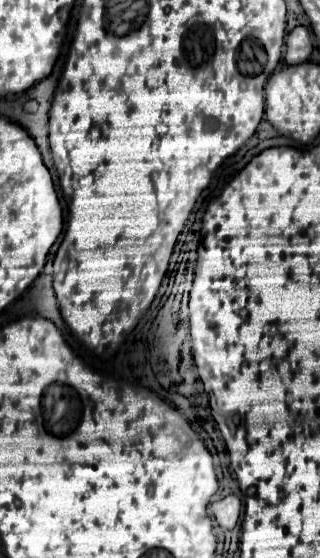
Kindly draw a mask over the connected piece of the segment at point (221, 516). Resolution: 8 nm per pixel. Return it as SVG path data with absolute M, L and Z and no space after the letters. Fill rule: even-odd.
M230 494L230 496L224 496L224 498L216 500L216 502L212 502L210 508L212 508L212 514L214 514L214 518L218 520L218 524L220 524L224 530L232 530L232 528L238 524L242 502L240 502L238 496Z

